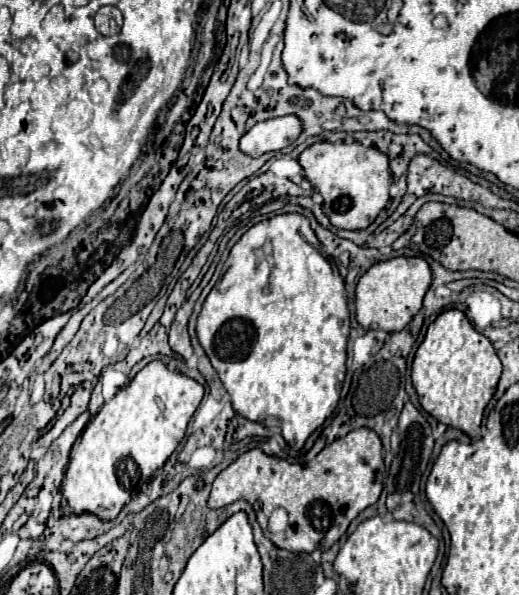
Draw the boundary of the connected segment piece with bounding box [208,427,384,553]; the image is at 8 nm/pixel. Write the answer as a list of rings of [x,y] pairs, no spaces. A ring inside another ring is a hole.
[[[360,427],[350,431],[348,435],[336,439],[334,443],[326,445],[310,463],[302,465],[298,462],[290,462],[290,460],[278,457],[270,457],[266,455],[262,449],[250,449],[244,455],[240,455],[230,467],[226,467],[214,481],[212,485],[212,493],[208,499],[208,505],[212,509],[220,509],[226,507],[234,501],[248,501],[258,517],[258,523],[264,531],[264,535],[280,549],[288,549],[288,551],[304,551],[304,553],[312,553],[312,551],[328,551],[348,529],[348,525],[356,519],[356,515],[360,511],[364,511],[366,507],[374,505],[382,493],[382,485],[384,485],[384,461],[382,461],[382,441],[380,437],[368,429],[368,427]],[[276,507],[284,507],[288,511],[288,529],[284,529],[280,535],[272,535],[268,531],[268,517]]]

